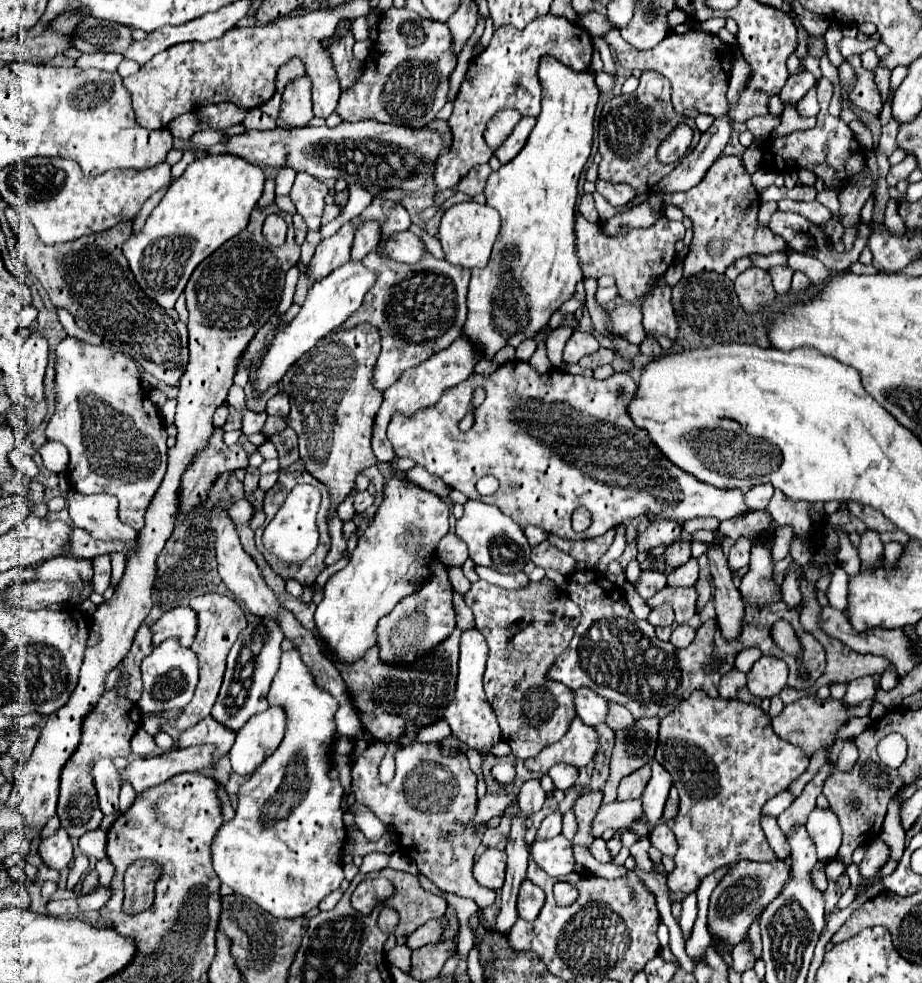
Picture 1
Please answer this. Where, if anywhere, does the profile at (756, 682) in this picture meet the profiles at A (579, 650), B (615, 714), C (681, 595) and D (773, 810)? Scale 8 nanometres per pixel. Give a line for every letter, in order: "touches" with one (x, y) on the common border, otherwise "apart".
A: touches (784, 662)
B: apart
C: apart
D: apart

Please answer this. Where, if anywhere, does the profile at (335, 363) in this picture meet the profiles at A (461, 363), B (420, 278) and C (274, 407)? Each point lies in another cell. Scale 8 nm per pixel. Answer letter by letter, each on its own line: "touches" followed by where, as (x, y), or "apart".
A: touches (372, 430)
B: touches (377, 357)
C: touches (288, 401)

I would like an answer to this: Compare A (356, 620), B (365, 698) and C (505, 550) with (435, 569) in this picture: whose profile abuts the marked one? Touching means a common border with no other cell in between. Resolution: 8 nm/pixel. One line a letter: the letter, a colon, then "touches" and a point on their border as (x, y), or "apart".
A: touches (403, 597)
B: touches (413, 663)
C: apart

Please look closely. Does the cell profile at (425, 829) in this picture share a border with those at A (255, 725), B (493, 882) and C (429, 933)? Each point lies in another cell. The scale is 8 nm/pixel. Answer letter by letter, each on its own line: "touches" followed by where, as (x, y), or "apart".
A: apart
B: touches (477, 880)
C: apart

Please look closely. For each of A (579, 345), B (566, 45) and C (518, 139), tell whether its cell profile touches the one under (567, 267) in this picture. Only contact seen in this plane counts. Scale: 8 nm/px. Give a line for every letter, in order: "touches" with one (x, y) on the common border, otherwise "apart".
A: apart
B: touches (539, 79)
C: touches (524, 144)

